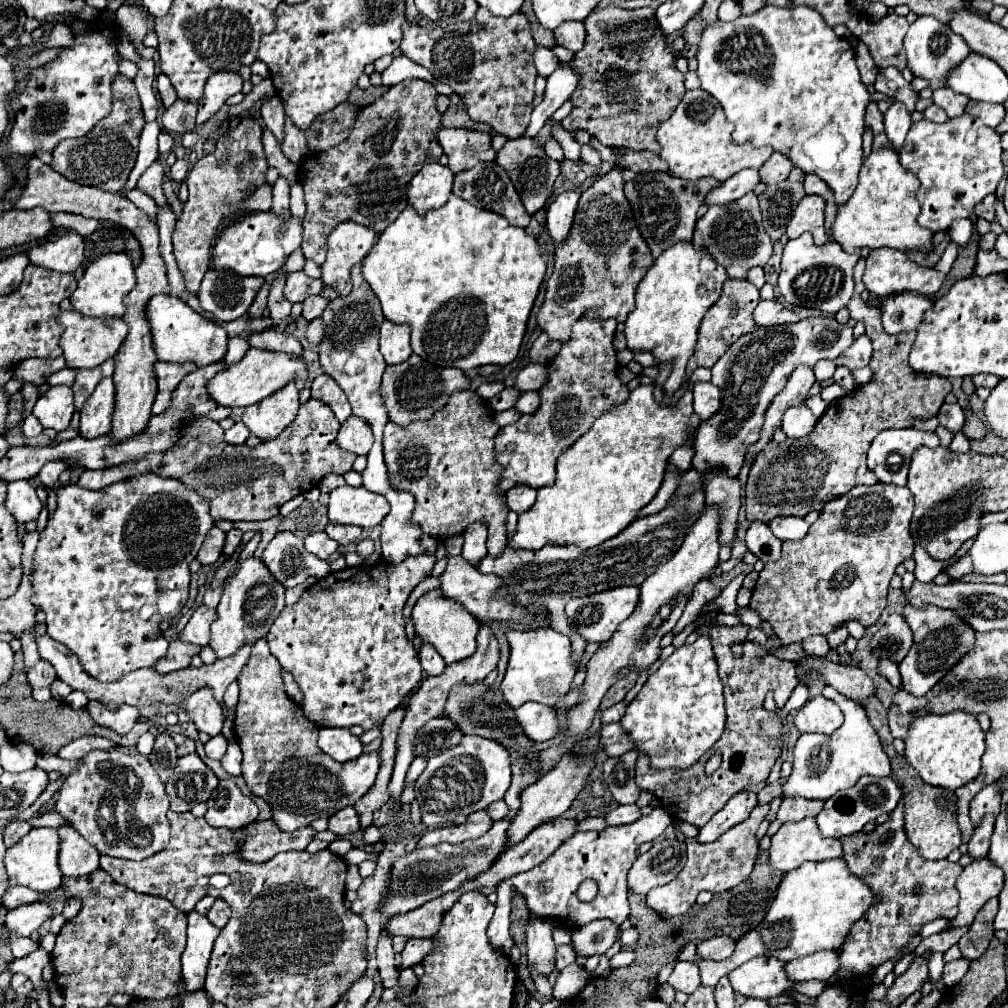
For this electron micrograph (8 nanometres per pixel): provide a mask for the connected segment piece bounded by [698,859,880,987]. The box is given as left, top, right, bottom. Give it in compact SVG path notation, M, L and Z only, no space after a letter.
M844 859L802 865L800 869L784 875L766 919L736 943L736 951L728 959L718 962L698 961L702 985L714 987L726 973L758 955L772 955L780 961L792 961L822 949L838 951L852 925L860 921L870 905L878 901L880 897L874 895L860 877L848 873Z

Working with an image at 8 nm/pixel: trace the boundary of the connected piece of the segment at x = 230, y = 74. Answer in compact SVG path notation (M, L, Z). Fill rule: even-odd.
M220 71L220 73L212 73L206 81L204 87L204 95L200 99L200 107L198 107L198 117L196 123L202 125L204 121L208 121L224 103L228 97L232 97L234 93L242 91L242 77L236 71Z

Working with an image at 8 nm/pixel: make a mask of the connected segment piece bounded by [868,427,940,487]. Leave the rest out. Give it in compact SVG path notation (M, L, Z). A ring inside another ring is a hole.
M886 429L876 435L868 451L868 467L882 483L904 487L912 453L926 445L938 447L938 435L918 429Z

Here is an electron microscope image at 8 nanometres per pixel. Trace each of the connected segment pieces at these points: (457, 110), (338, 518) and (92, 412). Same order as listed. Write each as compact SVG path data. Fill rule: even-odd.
M450 95L450 107L448 111L442 115L442 125L444 127L464 127L464 129L474 129L474 131L486 131L486 133L492 133L492 127L486 125L486 123L474 123L466 109L464 109L464 103L458 95Z
M338 487L330 493L328 519L342 525L374 527L390 513L390 505L384 495L376 495L364 487Z
M110 377L100 381L96 391L88 397L82 407L82 425L80 435L94 439L110 433L112 429L112 411L114 411L114 383Z

